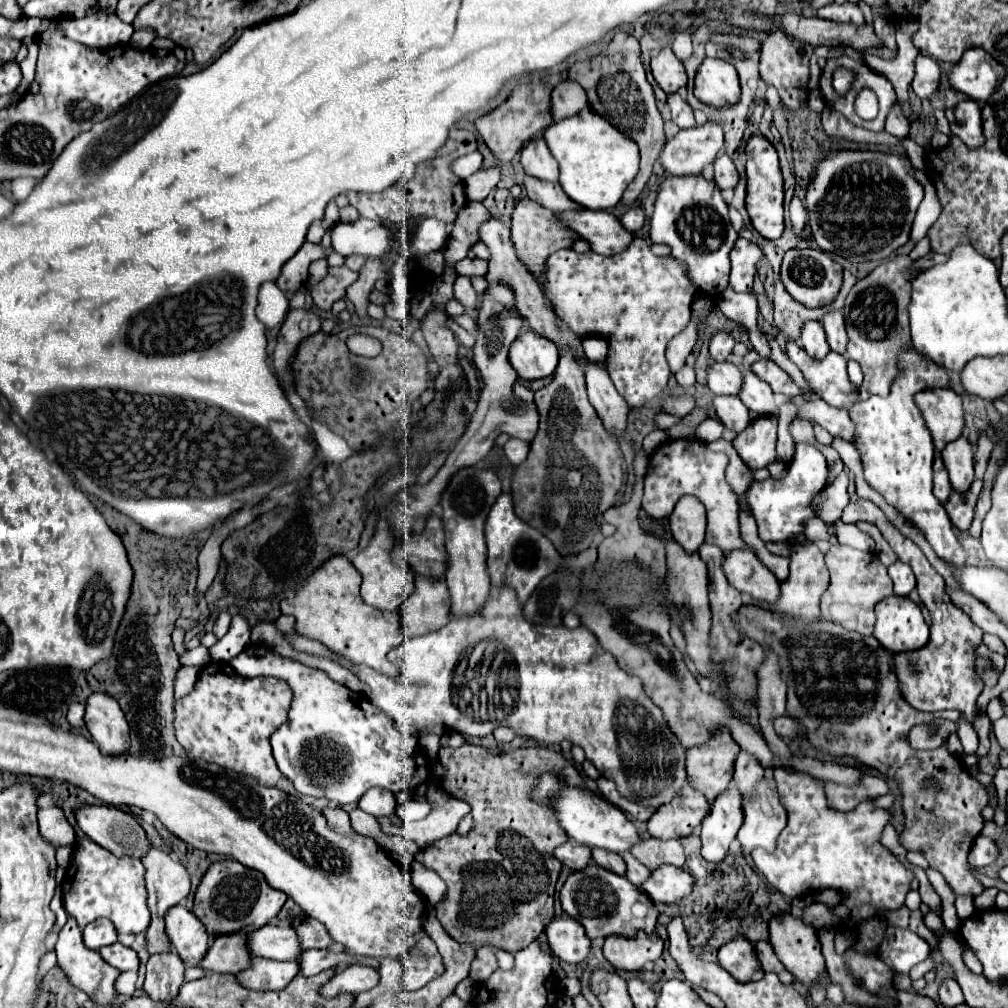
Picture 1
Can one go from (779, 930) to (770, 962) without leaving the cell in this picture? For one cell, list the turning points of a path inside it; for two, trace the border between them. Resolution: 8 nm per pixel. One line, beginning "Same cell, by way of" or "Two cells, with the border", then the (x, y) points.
Two cells, with the border (769, 942), (773, 945), (778, 959), (792, 973), (795, 979)

